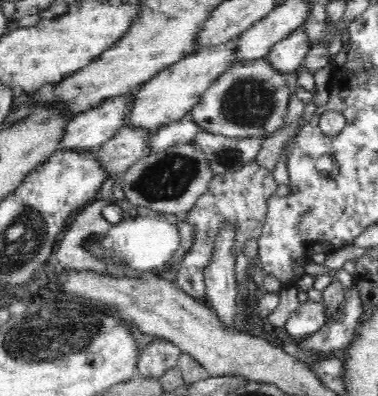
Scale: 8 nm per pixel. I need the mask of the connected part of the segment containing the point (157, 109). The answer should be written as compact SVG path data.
M235 41L216 47L202 47L198 51L190 53L168 66L168 69L160 70L154 77L145 81L140 89L131 93L130 105L124 115L124 128L142 130L146 134L157 133L163 126L182 120L194 109L200 101L201 95L208 89L216 78L222 75L230 67L233 60L233 47Z

